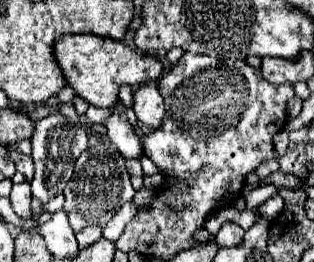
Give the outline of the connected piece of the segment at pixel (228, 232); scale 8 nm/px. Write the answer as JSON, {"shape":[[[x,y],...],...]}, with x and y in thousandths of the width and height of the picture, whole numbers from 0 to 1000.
{"shape":[[[745,847],[707,855],[701,885],[688,893],[694,939],[758,939],[758,924],[771,924],[771,908],[777,908],[777,878]]]}

